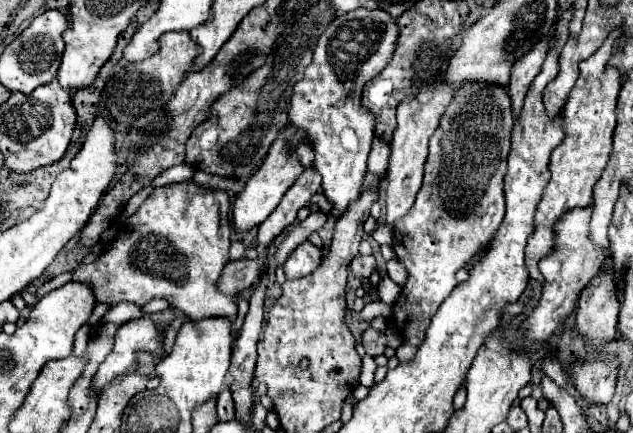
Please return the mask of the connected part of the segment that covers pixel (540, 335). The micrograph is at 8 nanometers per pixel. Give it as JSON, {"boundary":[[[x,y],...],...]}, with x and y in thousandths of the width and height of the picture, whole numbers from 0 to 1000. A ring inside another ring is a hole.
{"boundary":[[[935,476],[907,480],[907,490],[894,490],[894,499],[878,517],[875,564],[882,564],[882,582],[875,582],[875,591],[863,591],[863,600],[850,610],[863,647],[856,688],[847,716],[837,725],[837,734],[825,744],[825,762],[834,781],[844,785],[869,781],[878,767],[878,758],[891,744],[891,734],[907,716],[923,661],[929,661],[932,647],[951,624],[951,582],[945,582],[945,573],[932,564],[932,490]]]}

